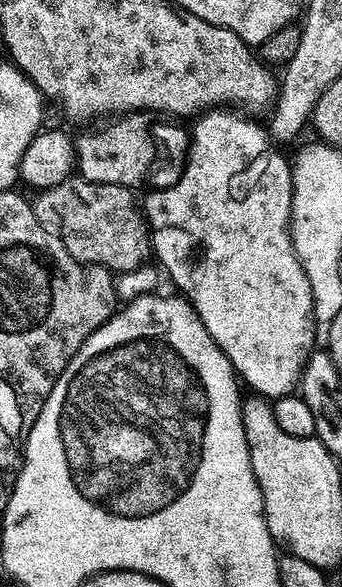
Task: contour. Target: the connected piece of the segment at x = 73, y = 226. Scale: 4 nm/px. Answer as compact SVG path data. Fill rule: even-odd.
M72 175L67 180L57 183L57 187L49 187L34 198L35 214L41 219L41 227L49 231L49 235L57 235L61 243L80 263L103 265L116 274L131 272L144 264L152 256L151 239L140 206L130 188L125 185L110 185L109 183L93 183L78 175Z

